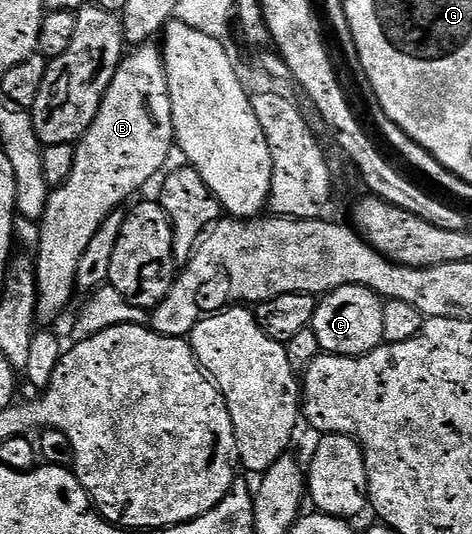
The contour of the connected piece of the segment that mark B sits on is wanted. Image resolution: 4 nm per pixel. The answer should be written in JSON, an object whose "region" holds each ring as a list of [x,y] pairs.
{"region":[[[138,45],[134,51],[125,56],[102,98],[100,109],[87,129],[85,135],[78,140],[74,152],[72,173],[68,173],[68,181],[64,185],[53,188],[50,200],[40,220],[42,228],[38,231],[38,259],[33,260],[36,277],[36,313],[37,322],[42,325],[54,325],[66,311],[66,306],[74,299],[74,291],[78,287],[76,269],[80,269],[80,257],[84,257],[84,249],[96,237],[96,229],[112,212],[119,210],[125,199],[133,200],[138,190],[161,169],[170,155],[170,147],[175,146],[174,122],[172,121],[172,101],[168,93],[166,66],[162,60],[162,52],[154,45]]]}

